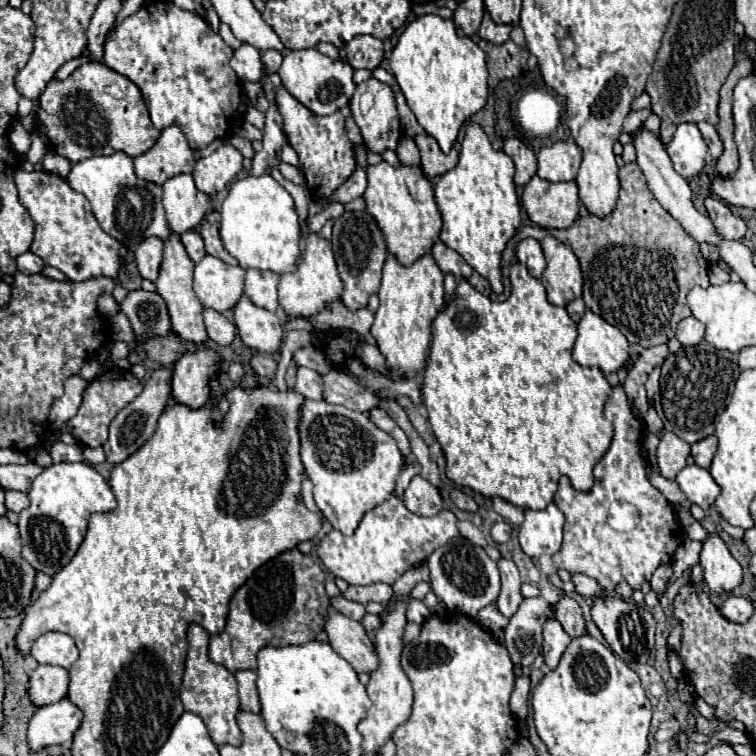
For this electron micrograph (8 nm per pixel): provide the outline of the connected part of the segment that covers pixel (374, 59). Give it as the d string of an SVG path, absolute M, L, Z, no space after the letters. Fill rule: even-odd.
M359 35L355 37L357 49L363 53L363 67L365 69L375 69L383 61L383 43L371 35Z

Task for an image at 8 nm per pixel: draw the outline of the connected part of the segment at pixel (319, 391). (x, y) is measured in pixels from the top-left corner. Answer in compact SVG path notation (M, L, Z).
M307 367L297 369L297 381L295 381L295 391L301 393L307 399L321 401L323 399L323 379L315 371Z

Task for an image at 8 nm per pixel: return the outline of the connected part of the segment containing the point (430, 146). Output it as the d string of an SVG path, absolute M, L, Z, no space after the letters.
M419 135L415 137L415 143L421 151L421 169L427 177L439 177L457 165L457 151L453 149L449 155L445 155L433 137Z

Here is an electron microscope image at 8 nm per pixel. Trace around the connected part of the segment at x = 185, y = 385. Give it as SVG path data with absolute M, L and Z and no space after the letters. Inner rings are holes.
M197 349L185 353L173 367L171 393L173 399L191 409L201 409L209 401L209 377L217 371L219 375L219 355L209 349Z

